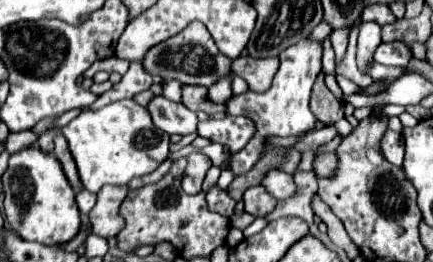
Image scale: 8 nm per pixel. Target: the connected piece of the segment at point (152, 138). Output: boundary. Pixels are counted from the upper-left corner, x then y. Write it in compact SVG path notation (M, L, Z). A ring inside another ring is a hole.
M121 99L115 101L99 111L83 111L81 115L77 115L69 125L63 127L63 135L69 143L71 155L77 163L79 169L79 177L85 189L89 189L91 193L97 193L103 185L127 185L133 177L143 177L153 173L169 155L169 135L167 133L159 133L153 125L153 121L149 119L149 111L141 105L137 105L131 99Z

